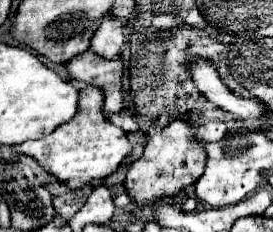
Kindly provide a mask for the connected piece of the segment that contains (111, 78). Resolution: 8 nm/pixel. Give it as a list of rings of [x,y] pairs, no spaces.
[[[88,49],[68,61],[68,71],[72,79],[82,81],[86,85],[96,85],[104,91],[106,113],[116,113],[124,109],[124,95],[122,95],[124,63],[122,59],[104,59]]]

